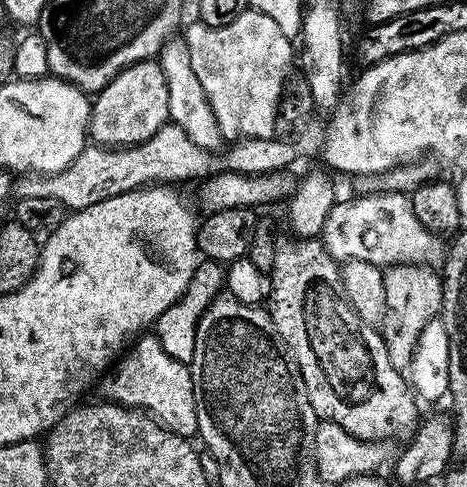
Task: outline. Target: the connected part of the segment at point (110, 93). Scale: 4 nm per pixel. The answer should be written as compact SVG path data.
M141 61L114 74L108 85L98 91L91 117L87 119L87 133L94 144L101 147L122 148L145 142L164 126L169 116L169 93L160 62Z

